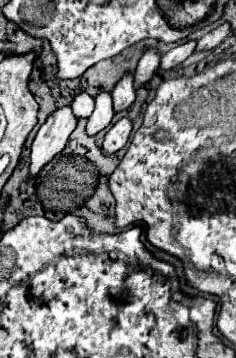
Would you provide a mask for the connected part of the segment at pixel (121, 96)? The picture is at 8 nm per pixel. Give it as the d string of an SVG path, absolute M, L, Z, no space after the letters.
M127 71L117 81L117 85L113 87L111 95L113 95L113 107L115 107L115 111L127 109L135 101L135 87L133 87L133 75L131 75L131 71Z

